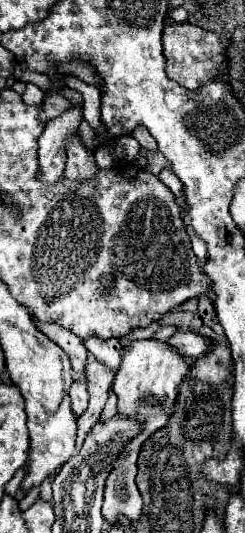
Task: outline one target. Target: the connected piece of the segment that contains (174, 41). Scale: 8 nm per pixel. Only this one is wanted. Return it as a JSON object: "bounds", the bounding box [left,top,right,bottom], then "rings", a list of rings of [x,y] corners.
{"bounds":[162,23,228,91],"rings":[[[168,23],[162,33],[162,47],[166,57],[166,75],[174,79],[178,85],[188,91],[198,91],[210,79],[226,79],[228,81],[228,57],[226,49],[212,31],[204,31],[192,23]]]}

